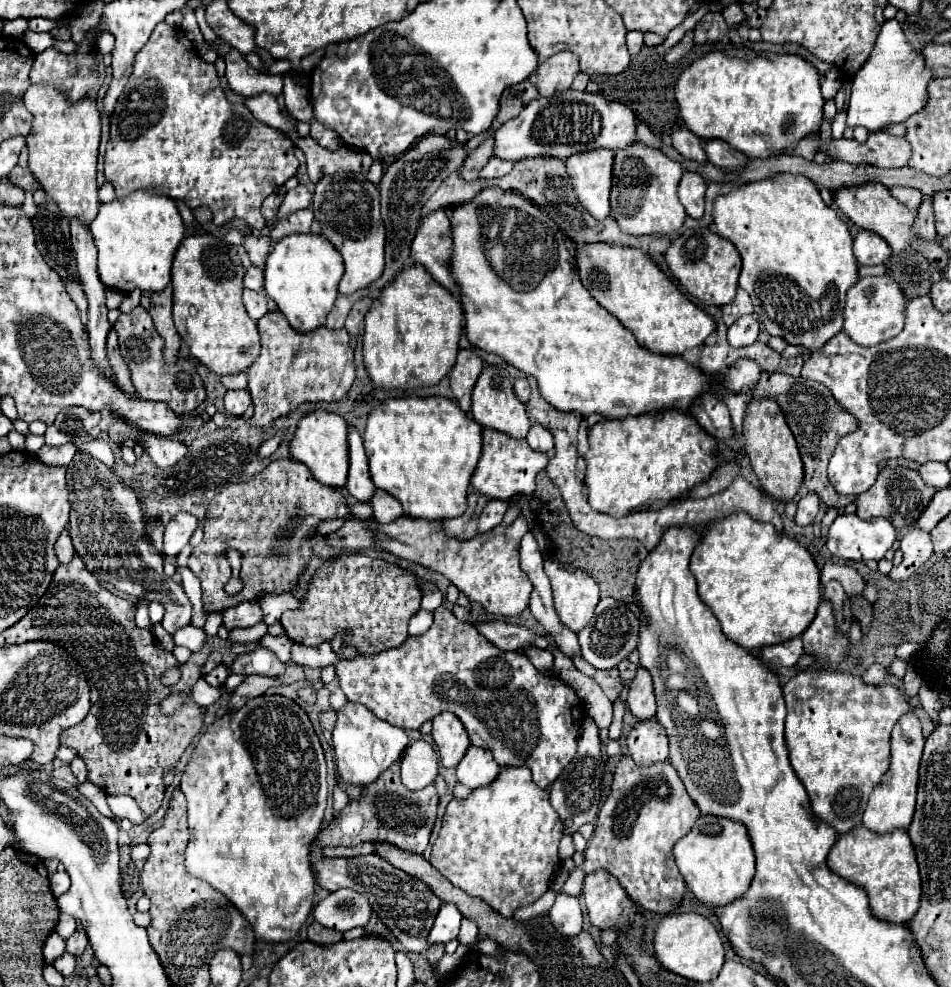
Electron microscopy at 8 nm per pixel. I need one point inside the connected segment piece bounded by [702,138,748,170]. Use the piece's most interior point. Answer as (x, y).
(718, 152)

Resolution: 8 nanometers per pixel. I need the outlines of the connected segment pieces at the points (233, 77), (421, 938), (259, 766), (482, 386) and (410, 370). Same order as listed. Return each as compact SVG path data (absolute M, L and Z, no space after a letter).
M232 48L232 52L224 56L224 60L228 84L236 94L242 94L244 98L254 98L264 92L276 98L282 94L282 76L272 76L254 70L252 66L248 66L244 56L236 48Z
M376 854L356 858L324 858L322 862L314 864L314 872L320 884L330 892L352 888L358 894L366 896L370 900L372 912L390 928L390 932L408 952L424 954L432 966L440 962L440 958L444 956L444 944L428 942L428 934L440 908L440 898L422 880L404 874Z
M262 694L246 702L240 710L224 714L220 720L214 720L208 728L206 734L200 736L192 758L188 760L188 766L182 774L182 792L186 794L188 800L188 830L190 830L190 840L186 846L186 872L194 878L200 878L208 882L212 888L222 892L238 910L240 914L252 924L254 936L262 944L282 944L290 942L298 936L302 926L306 924L312 908L314 908L314 888L316 888L316 878L312 872L312 862L310 862L310 852L312 844L322 828L324 820L324 810L326 810L326 762L324 762L324 752L320 746L320 740L312 728L312 722L308 714L290 698L280 696L280 694Z
M504 364L498 366L486 366L484 372L480 374L474 392L472 392L472 416L474 420L484 426L484 428L494 428L500 430L504 434L508 434L510 438L522 440L528 434L530 428L530 420L526 416L526 406L522 402L518 402L514 390L512 390L512 376L516 374L516 370L508 370Z
M422 266L404 268L364 318L364 366L376 388L416 390L438 384L454 366L462 332L462 304Z

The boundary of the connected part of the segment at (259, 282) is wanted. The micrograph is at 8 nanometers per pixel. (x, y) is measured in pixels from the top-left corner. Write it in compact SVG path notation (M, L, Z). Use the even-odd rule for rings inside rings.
M250 266L244 274L244 288L250 288L250 290L260 290L264 286L264 272L256 266Z

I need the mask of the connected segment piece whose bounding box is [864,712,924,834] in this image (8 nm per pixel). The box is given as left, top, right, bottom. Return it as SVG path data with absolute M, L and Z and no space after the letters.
M906 712L892 730L892 762L890 770L882 776L882 782L874 788L868 798L868 806L864 812L864 826L876 834L888 834L892 830L908 830L914 816L916 806L916 790L918 790L918 768L920 756L924 750L924 736L920 720L914 712Z

